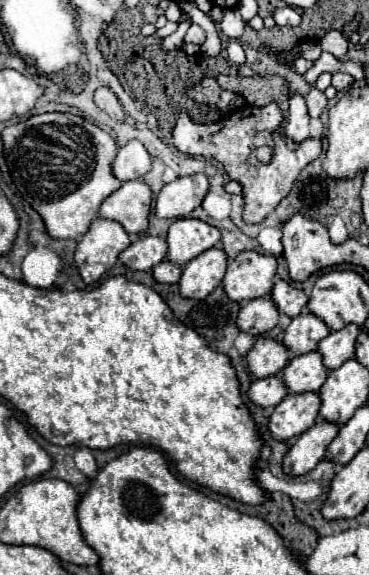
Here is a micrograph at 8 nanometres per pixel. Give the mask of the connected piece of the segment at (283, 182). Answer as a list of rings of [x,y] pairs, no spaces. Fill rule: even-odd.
[[[270,103],[264,107],[252,107],[246,105],[246,111],[234,111],[234,115],[228,115],[212,125],[200,125],[196,121],[190,119],[190,115],[186,115],[184,111],[178,115],[176,127],[172,131],[174,137],[174,147],[186,155],[192,157],[208,157],[208,159],[216,159],[224,165],[226,173],[230,179],[238,181],[242,185],[242,195],[246,201],[244,207],[244,223],[262,223],[266,219],[266,215],[290,193],[294,179],[298,177],[298,173],[314,159],[318,159],[320,151],[322,151],[322,143],[320,139],[306,139],[302,141],[294,151],[292,149],[274,149],[272,151],[272,159],[266,165],[250,165],[248,157],[250,157],[250,147],[248,141],[252,139],[252,135],[256,131],[268,129],[268,131],[278,131],[280,129],[280,121],[282,121],[282,113],[280,109]]]

